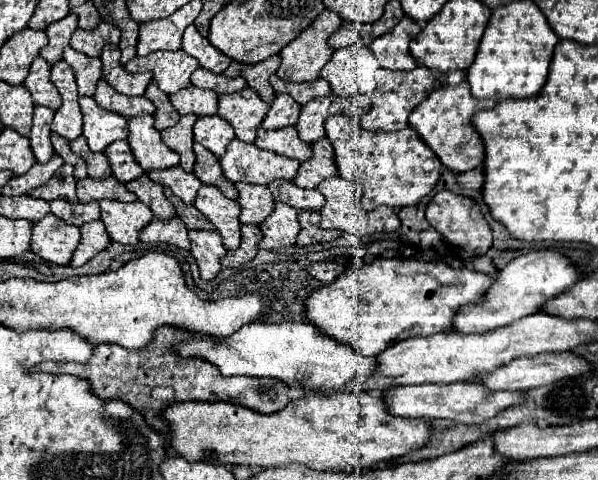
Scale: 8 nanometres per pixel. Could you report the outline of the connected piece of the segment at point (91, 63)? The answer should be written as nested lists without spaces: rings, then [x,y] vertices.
[[[66,46],[64,60],[74,68],[80,96],[92,96],[94,90],[96,90],[98,80],[102,78],[100,58],[90,58],[90,56],[86,56],[82,52],[74,52],[74,48]]]

